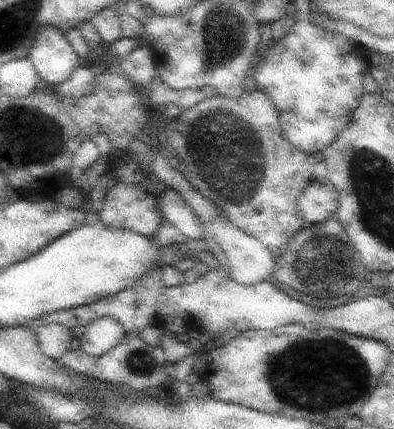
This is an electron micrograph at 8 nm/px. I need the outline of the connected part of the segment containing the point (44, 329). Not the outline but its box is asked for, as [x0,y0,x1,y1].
[36,323,74,359]

